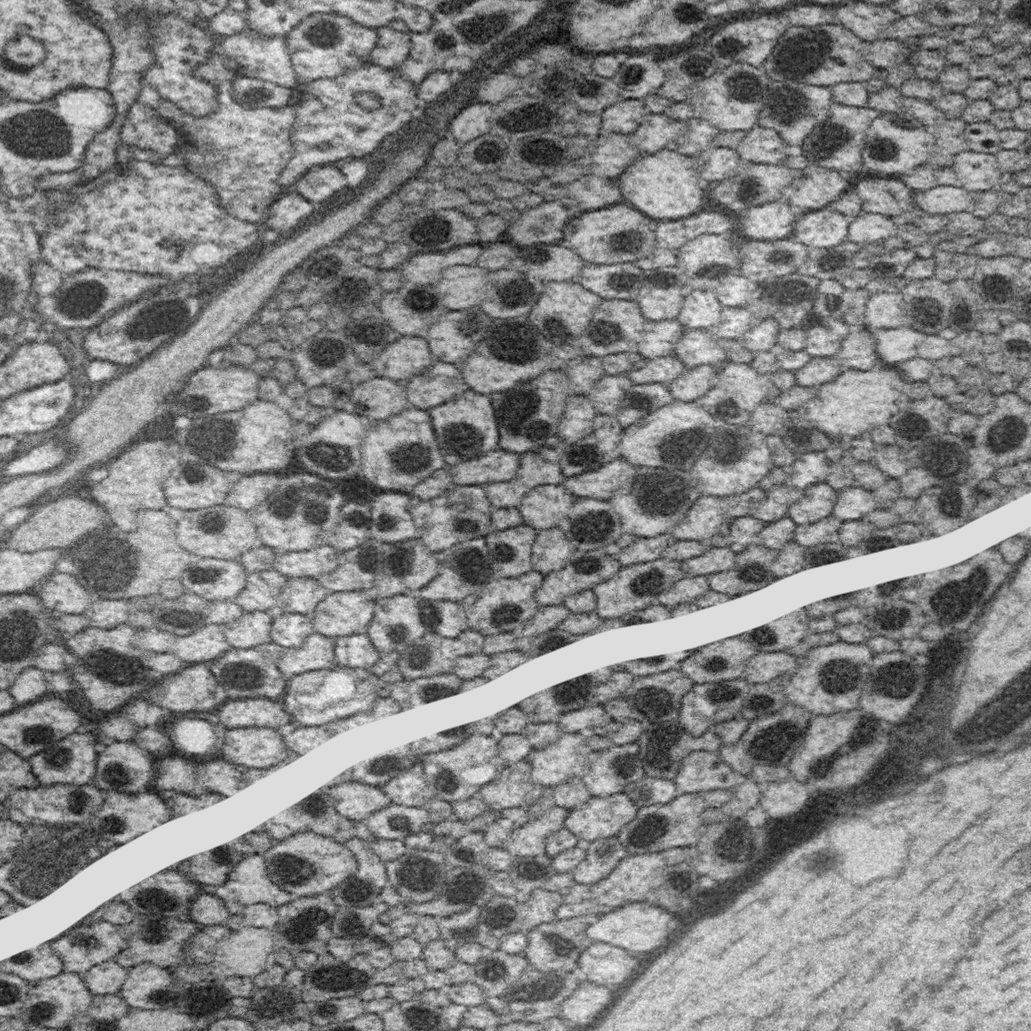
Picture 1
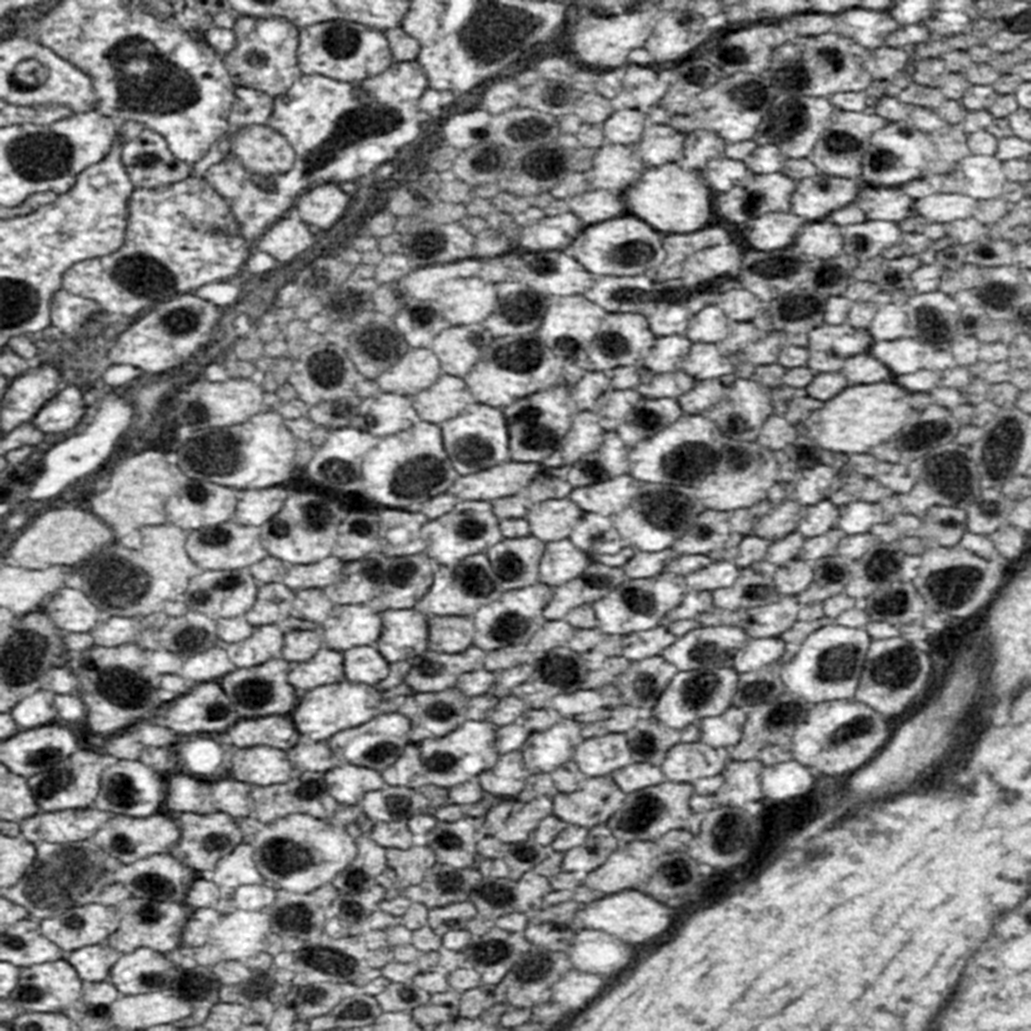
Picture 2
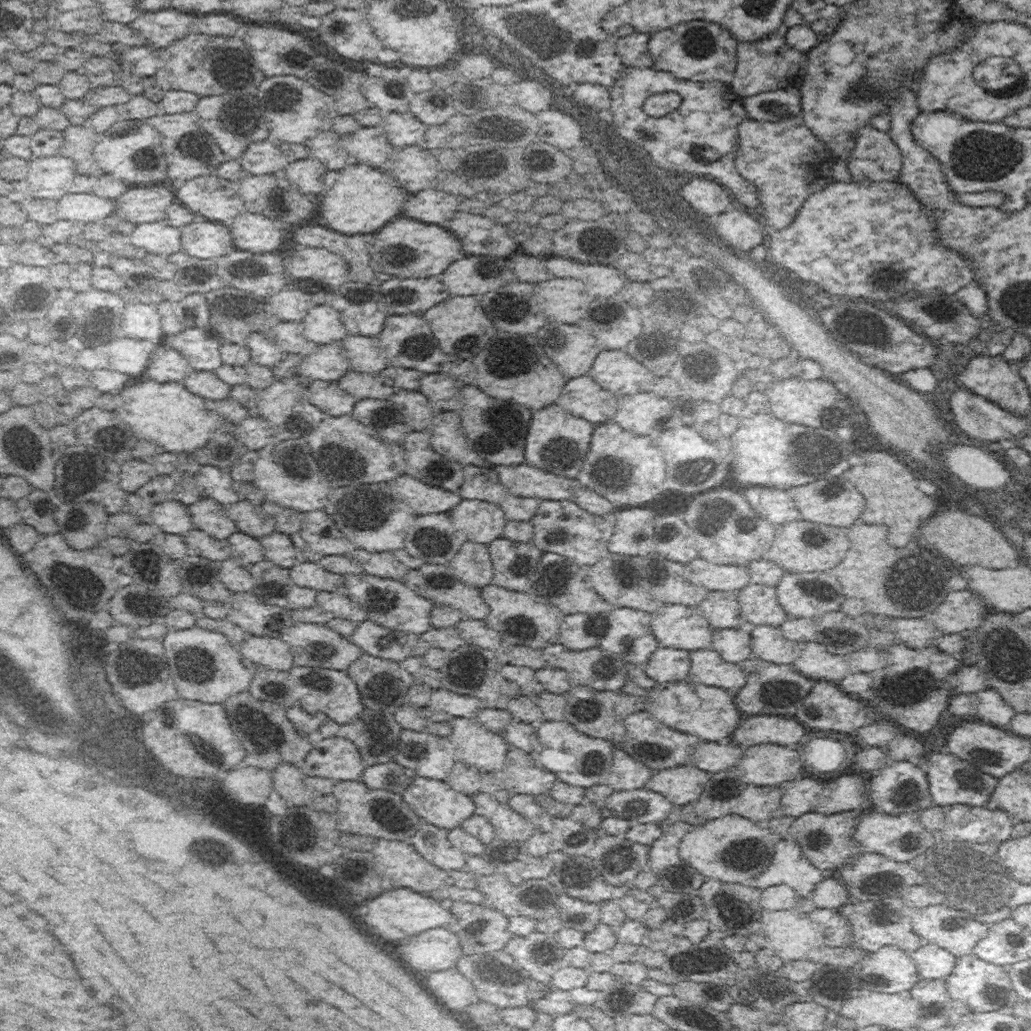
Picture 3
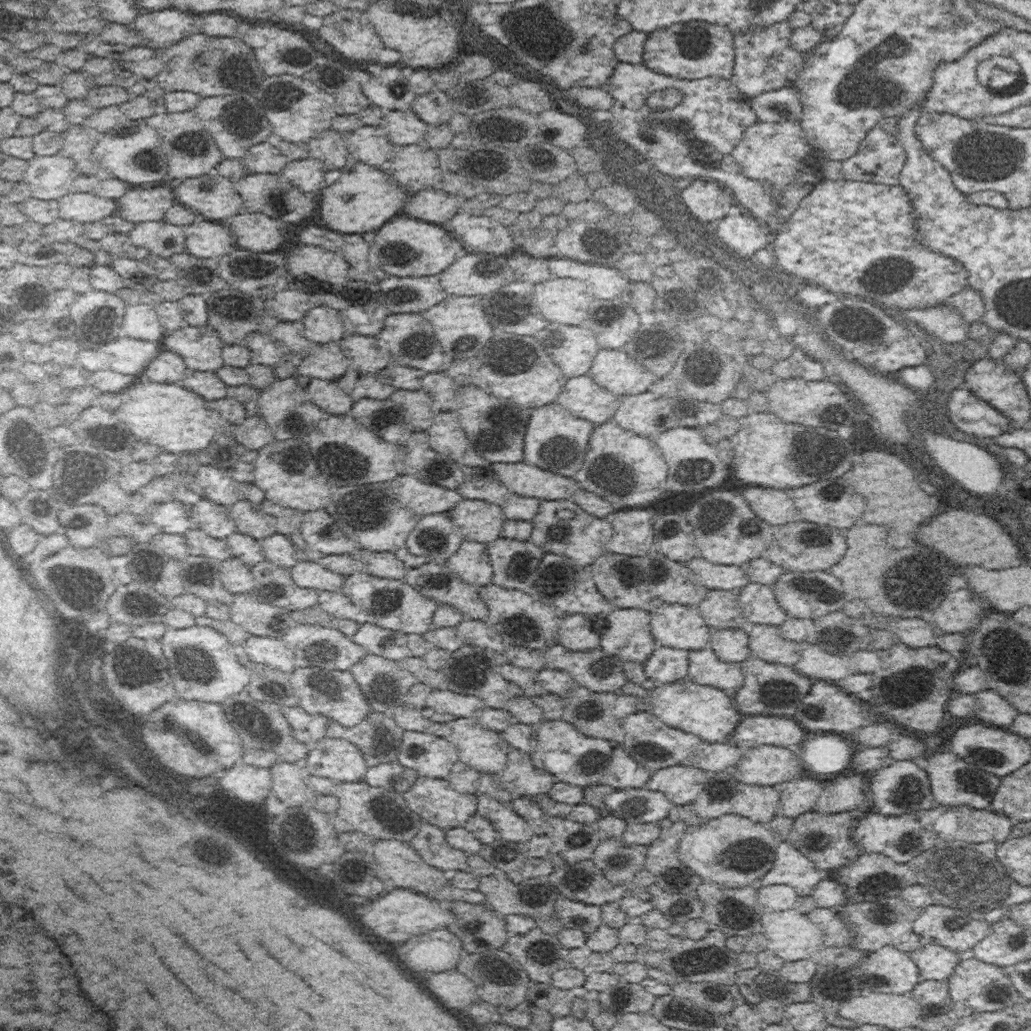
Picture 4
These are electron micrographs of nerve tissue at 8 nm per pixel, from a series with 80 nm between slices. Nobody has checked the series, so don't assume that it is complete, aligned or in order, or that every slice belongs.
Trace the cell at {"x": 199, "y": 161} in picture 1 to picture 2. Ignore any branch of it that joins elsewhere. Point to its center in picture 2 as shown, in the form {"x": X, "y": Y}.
{"x": 262, "y": 151}

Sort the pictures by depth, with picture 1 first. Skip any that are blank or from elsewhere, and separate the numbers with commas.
1, 3, 4, 2

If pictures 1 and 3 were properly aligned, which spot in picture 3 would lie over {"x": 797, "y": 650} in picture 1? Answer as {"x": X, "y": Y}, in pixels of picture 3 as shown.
{"x": 239, "y": 637}

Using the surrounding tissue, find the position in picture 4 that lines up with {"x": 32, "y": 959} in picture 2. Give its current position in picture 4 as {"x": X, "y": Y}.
{"x": 998, "y": 959}

